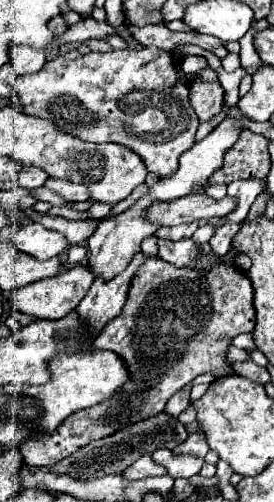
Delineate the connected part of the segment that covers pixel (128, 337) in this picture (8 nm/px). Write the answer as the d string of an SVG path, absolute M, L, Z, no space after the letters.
M158 257L144 261L136 277L132 277L122 313L102 329L92 345L92 351L114 351L128 365L128 377L132 381L120 389L124 395L72 413L56 433L28 437L20 445L24 463L30 467L52 467L88 445L88 441L108 437L136 421L162 413L168 399L200 373L214 371L218 377L232 375L234 371L226 365L224 355L238 333L252 333L254 329L256 313L252 299L254 289L250 279L234 265L220 263L210 271L198 273L168 265Z

